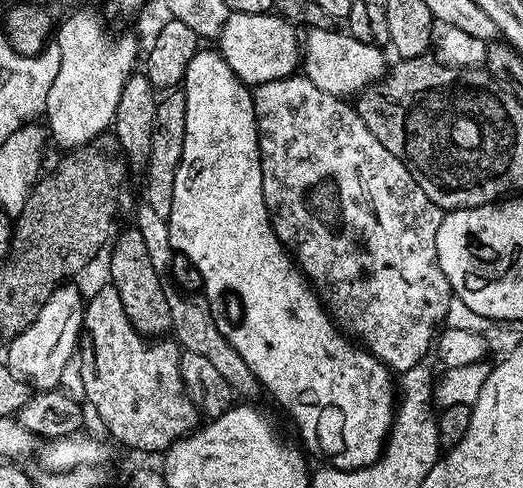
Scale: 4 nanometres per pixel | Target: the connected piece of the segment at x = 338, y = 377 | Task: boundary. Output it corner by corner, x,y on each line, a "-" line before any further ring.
200,49
194,54
192,61
188,61
184,90
186,93
186,136
184,137
182,163
176,169
176,181
172,193
172,213
168,220
170,244
181,258
183,255
198,270
198,275
202,278
203,285
206,286
207,296
205,295
205,298
207,300
214,301
217,295
230,294
235,295
242,302
242,320
239,321
238,327
228,331
230,344
234,346
236,353
240,353
240,357
244,357
244,365
248,365
248,369
252,369
261,390
267,391
290,414
290,419
294,422
299,437
302,438
303,444
301,443
301,446
311,456
313,456
312,454
323,455
326,458
323,460
338,471
355,471
361,467
372,465
382,456
382,448
386,446
386,440
390,438
390,426
393,425
396,414
396,379
390,368
381,359
370,354
361,346
355,345
339,330
333,318
328,314
321,298
316,294
306,276
302,274
298,264
294,262
290,252
283,247
282,242
276,237
274,227
270,224
270,214
266,208
264,193
262,192
262,162
258,152
258,122
254,116
254,96
251,88
234,76
232,69
228,69
228,65
217,50

